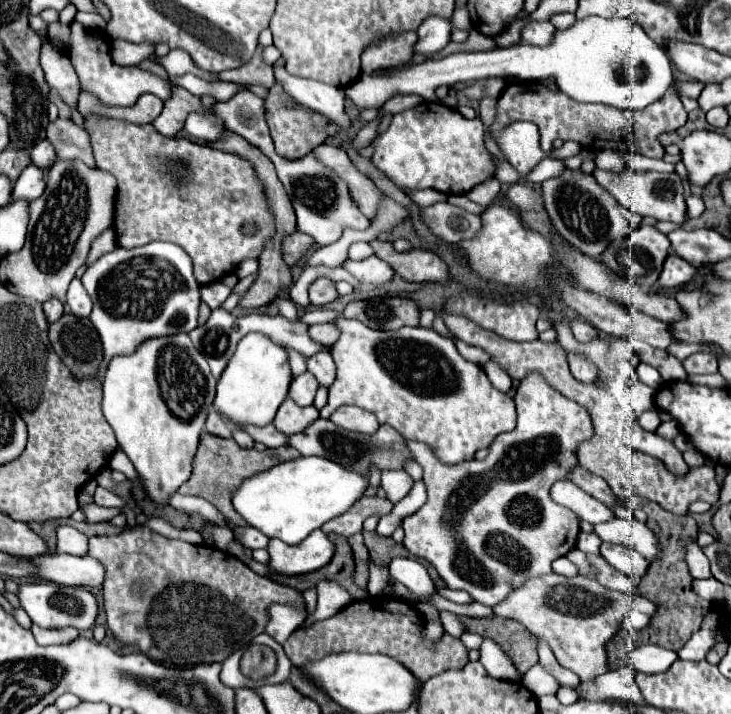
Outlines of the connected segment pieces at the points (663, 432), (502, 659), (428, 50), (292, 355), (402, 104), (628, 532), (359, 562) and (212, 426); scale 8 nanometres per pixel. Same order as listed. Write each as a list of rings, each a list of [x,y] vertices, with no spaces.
[[[669,421],[669,423],[661,423],[661,425],[657,427],[657,433],[659,433],[661,437],[673,441],[673,439],[681,433],[681,427],[679,427],[675,421]]]
[[[485,637],[479,647],[479,663],[495,679],[505,679],[505,681],[509,681],[509,679],[519,681],[521,679],[521,673],[513,665],[511,657],[489,637]]]
[[[427,17],[421,23],[421,27],[417,29],[417,35],[419,35],[419,39],[413,47],[413,53],[431,57],[431,55],[439,53],[449,43],[451,21],[441,19],[441,17]]]
[[[285,349],[285,351],[287,351],[287,357],[289,357],[291,375],[297,377],[297,375],[305,373],[307,371],[307,357],[301,355],[301,353],[297,353],[297,351],[293,351],[293,349]]]
[[[397,95],[397,97],[391,97],[387,101],[387,105],[381,109],[383,113],[399,113],[399,111],[405,111],[409,107],[415,107],[423,101],[423,97],[417,97],[417,95]]]
[[[611,519],[607,523],[599,523],[595,527],[595,533],[601,537],[601,541],[607,543],[619,543],[631,549],[637,549],[637,553],[641,553],[647,563],[653,563],[659,553],[661,553],[661,545],[657,543],[657,535],[647,527],[647,523],[641,523],[637,519]]]
[[[355,533],[349,537],[349,543],[353,547],[353,555],[355,555],[355,583],[361,589],[367,589],[367,581],[369,581],[369,551],[363,543],[363,535]]]
[[[211,411],[209,413],[209,417],[207,417],[207,425],[205,425],[205,429],[211,433],[211,435],[219,435],[219,437],[229,437],[229,427],[227,427],[227,423],[215,413],[215,411]]]

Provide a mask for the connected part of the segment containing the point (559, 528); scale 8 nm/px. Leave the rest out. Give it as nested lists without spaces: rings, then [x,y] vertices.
[[[531,373],[521,381],[515,393],[515,407],[517,427],[509,433],[501,433],[489,447],[489,455],[483,461],[471,459],[459,465],[443,465],[427,445],[407,441],[413,457],[423,467],[427,503],[417,513],[403,519],[403,545],[415,557],[429,561],[447,587],[467,591],[473,601],[489,607],[505,599],[511,589],[521,587],[525,579],[551,573],[551,563],[575,549],[577,535],[581,531],[581,519],[547,495],[551,485],[557,479],[565,479],[567,471],[577,463],[577,445],[593,435],[587,409],[557,393],[539,373]]]

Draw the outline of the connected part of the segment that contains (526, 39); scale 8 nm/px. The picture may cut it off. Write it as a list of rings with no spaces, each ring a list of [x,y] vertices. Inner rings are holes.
[[[531,21],[521,31],[521,43],[525,45],[547,45],[555,29],[551,21]]]

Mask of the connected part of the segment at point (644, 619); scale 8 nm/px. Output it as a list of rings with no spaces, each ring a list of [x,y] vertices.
[[[635,607],[627,613],[627,617],[625,617],[625,621],[623,621],[623,627],[627,629],[627,631],[639,631],[639,629],[643,629],[645,625],[649,623],[649,615],[643,615],[643,613],[639,613]]]

